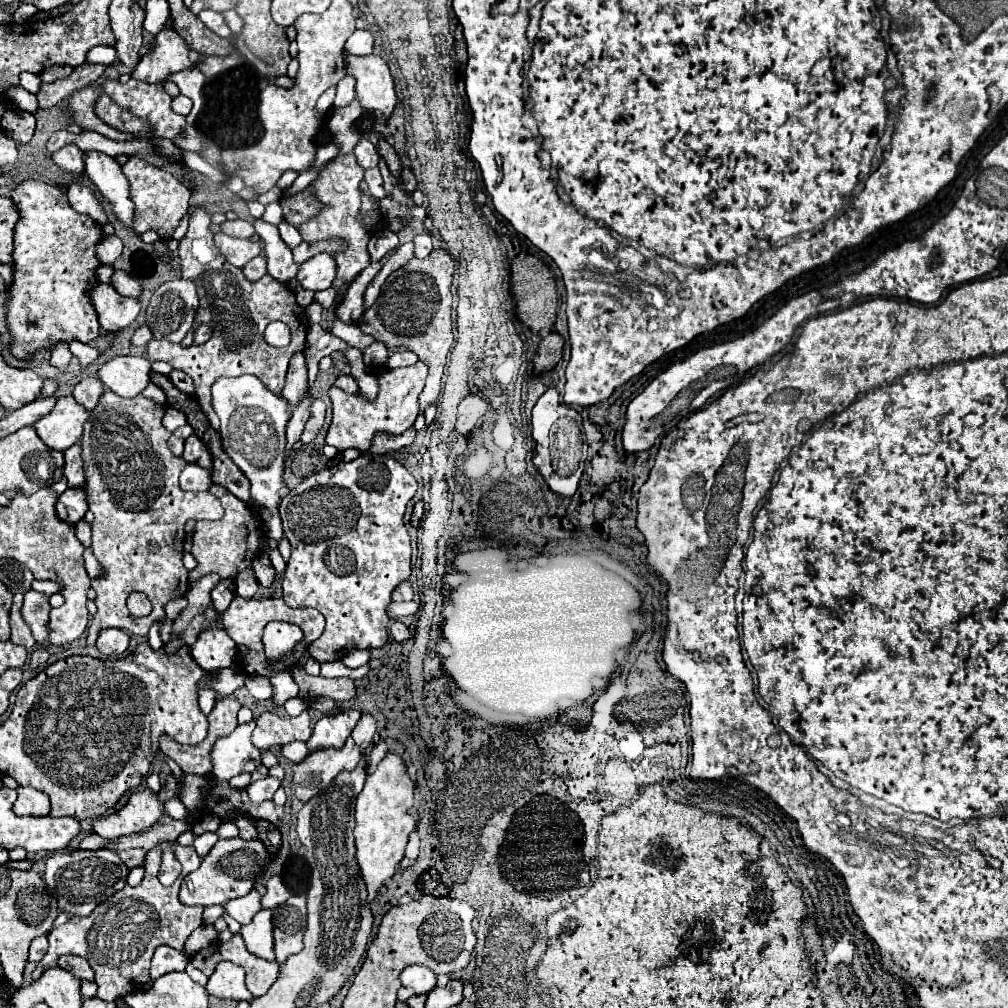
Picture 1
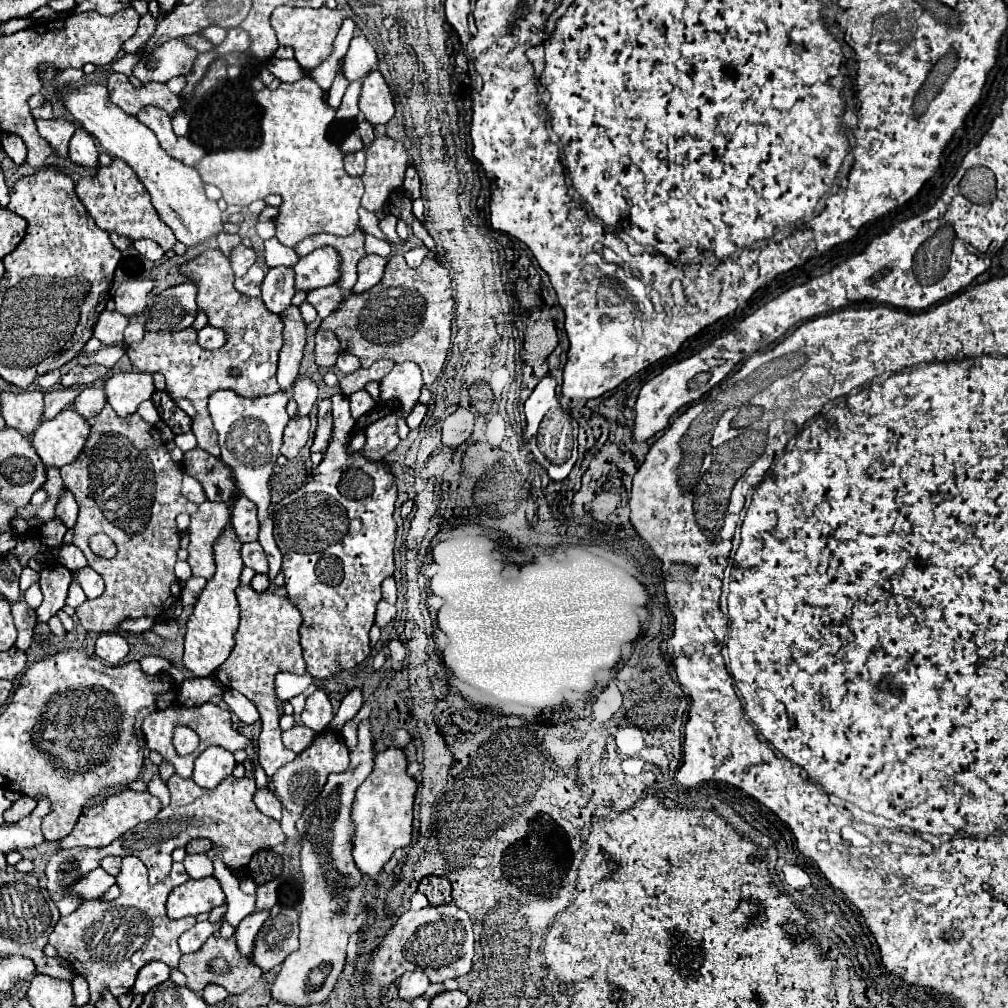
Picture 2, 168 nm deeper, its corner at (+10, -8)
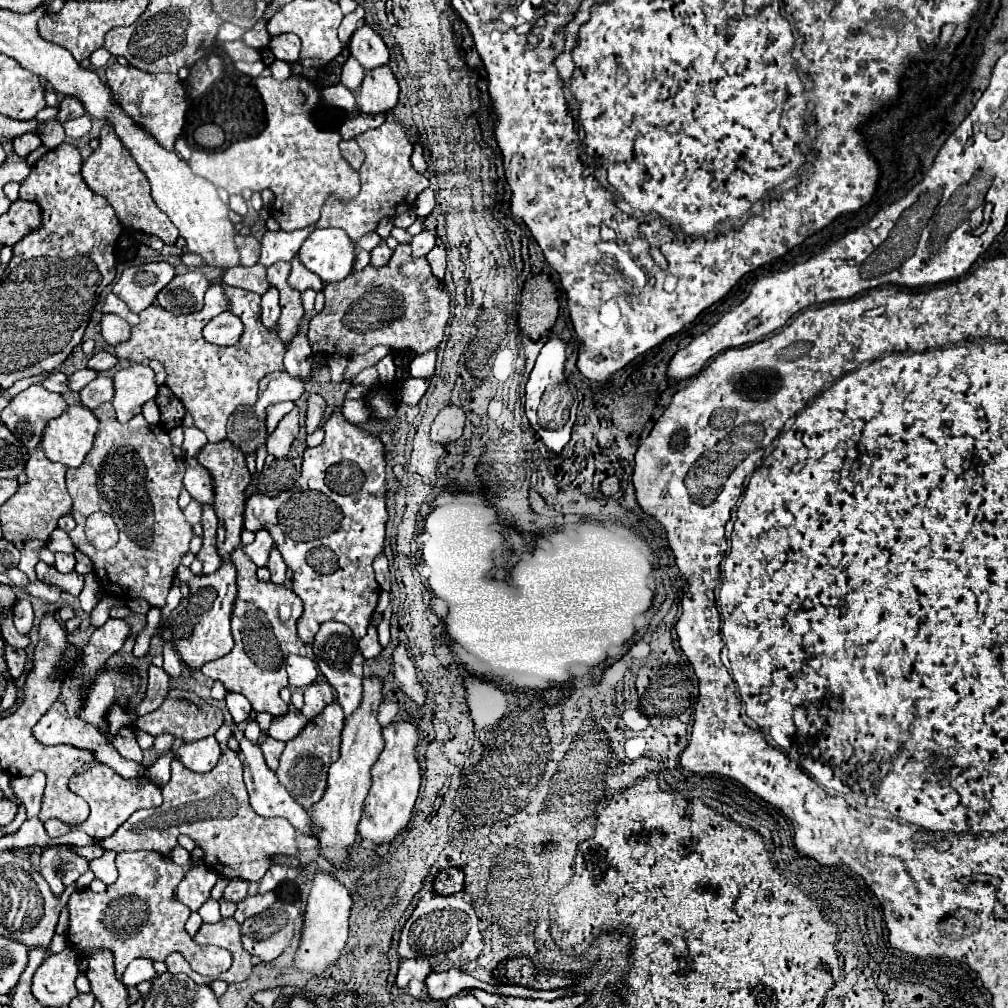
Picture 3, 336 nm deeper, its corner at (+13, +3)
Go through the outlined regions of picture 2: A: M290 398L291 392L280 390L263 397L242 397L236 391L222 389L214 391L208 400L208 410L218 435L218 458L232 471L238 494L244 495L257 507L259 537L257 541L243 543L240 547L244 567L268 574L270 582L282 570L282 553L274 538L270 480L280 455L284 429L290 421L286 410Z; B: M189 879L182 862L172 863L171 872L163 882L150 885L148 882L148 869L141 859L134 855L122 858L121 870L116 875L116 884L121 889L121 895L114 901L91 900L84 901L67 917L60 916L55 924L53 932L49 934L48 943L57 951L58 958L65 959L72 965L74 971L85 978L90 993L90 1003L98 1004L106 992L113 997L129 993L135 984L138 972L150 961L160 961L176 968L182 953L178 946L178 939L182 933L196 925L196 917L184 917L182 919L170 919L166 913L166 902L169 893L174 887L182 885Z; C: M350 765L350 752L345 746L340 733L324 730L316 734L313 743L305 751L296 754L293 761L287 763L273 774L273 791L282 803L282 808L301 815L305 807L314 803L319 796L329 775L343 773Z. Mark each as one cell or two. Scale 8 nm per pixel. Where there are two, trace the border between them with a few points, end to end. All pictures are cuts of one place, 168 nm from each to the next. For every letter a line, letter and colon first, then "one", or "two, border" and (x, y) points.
A: two, border (257, 540), (266, 555), (268, 573)
B: one
C: one

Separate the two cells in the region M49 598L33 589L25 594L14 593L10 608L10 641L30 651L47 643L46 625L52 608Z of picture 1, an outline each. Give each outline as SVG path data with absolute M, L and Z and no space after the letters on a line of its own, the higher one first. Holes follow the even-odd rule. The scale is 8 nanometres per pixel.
M33 589L24 594L24 603L22 604L22 615L28 623L33 638L37 645L45 645L48 640L48 631L46 625L49 622L51 605L50 596L38 593Z
M21 592L14 593L13 606L10 608L10 641L32 651L37 647L37 641L33 638L29 625L22 615L23 603L24 594Z

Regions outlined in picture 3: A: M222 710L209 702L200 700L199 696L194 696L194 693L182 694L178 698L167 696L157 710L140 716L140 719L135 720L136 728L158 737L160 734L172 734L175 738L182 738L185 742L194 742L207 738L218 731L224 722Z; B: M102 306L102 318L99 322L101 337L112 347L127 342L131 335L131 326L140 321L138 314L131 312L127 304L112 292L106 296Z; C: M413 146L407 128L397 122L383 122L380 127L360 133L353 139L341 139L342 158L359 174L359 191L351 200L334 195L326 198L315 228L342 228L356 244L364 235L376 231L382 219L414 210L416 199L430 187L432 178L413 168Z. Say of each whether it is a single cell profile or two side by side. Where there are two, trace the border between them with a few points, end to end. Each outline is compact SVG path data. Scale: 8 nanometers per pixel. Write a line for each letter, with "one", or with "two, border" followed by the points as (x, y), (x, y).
A: one
B: two, border (103, 315), (119, 315), (130, 326)
C: two, border (353, 138), (364, 154), (363, 162), (358, 170)

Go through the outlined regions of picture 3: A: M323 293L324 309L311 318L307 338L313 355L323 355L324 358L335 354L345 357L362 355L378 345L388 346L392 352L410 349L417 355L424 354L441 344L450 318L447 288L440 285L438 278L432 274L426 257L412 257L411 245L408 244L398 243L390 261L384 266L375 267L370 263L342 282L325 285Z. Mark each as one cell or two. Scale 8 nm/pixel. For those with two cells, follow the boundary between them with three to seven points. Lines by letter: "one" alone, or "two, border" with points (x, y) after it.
A: one

